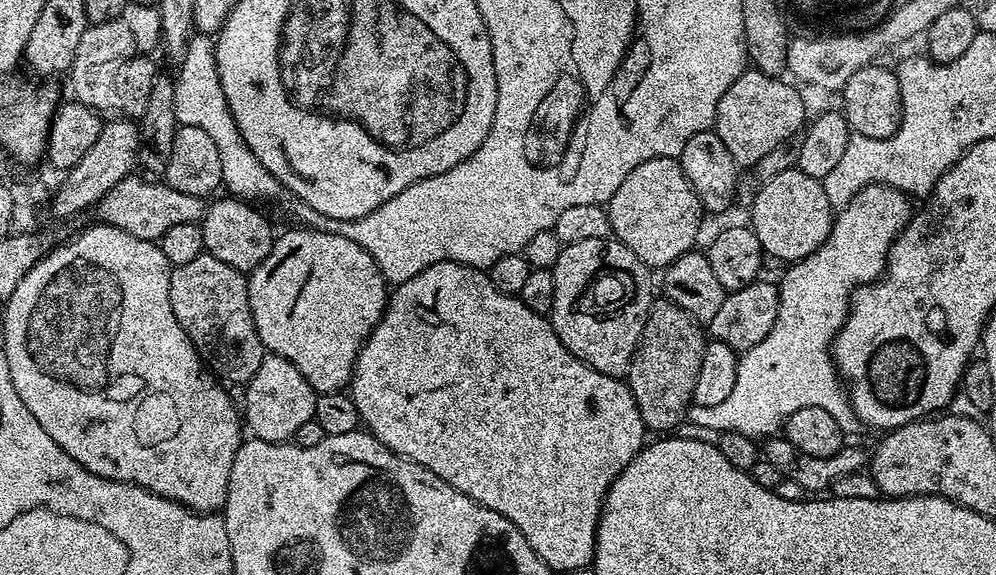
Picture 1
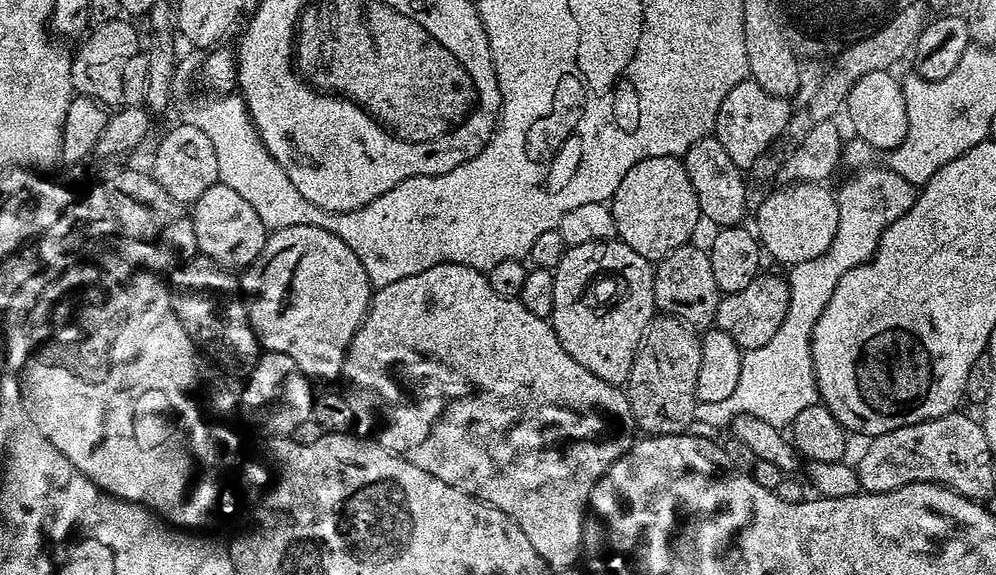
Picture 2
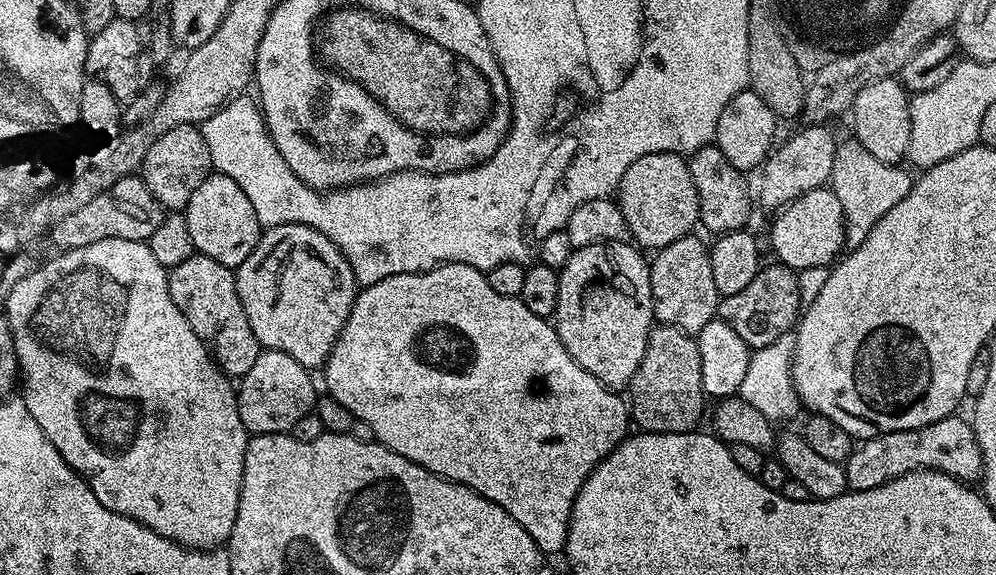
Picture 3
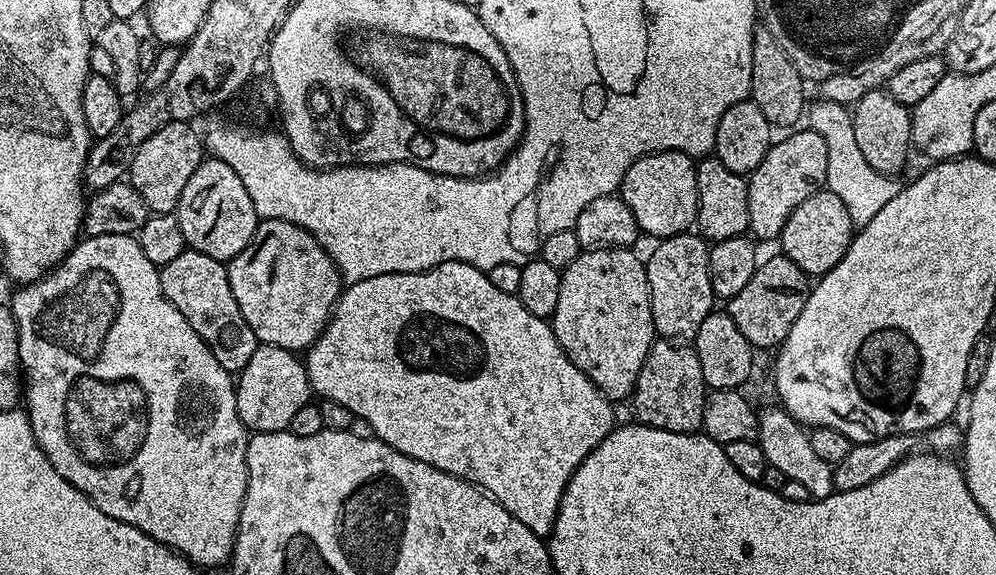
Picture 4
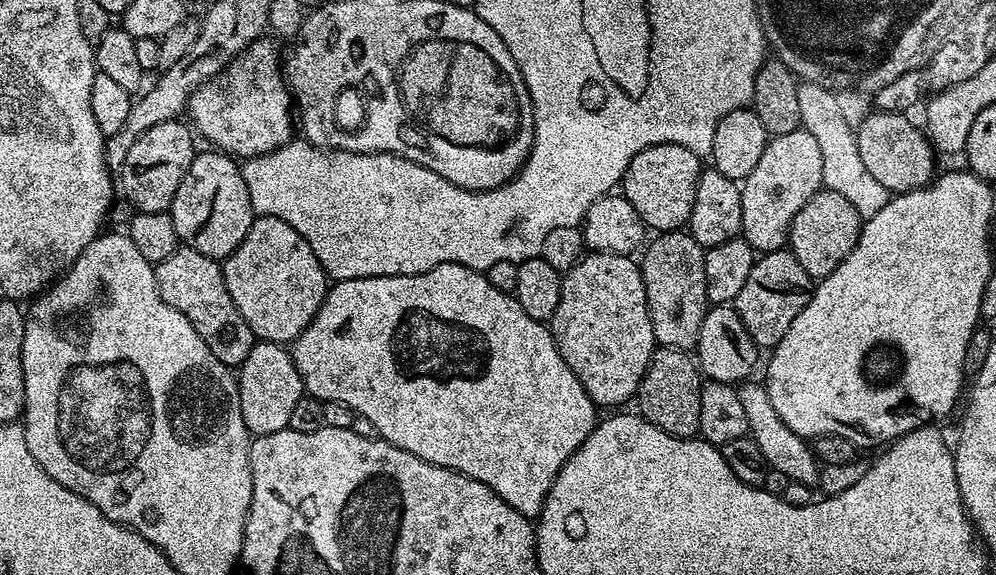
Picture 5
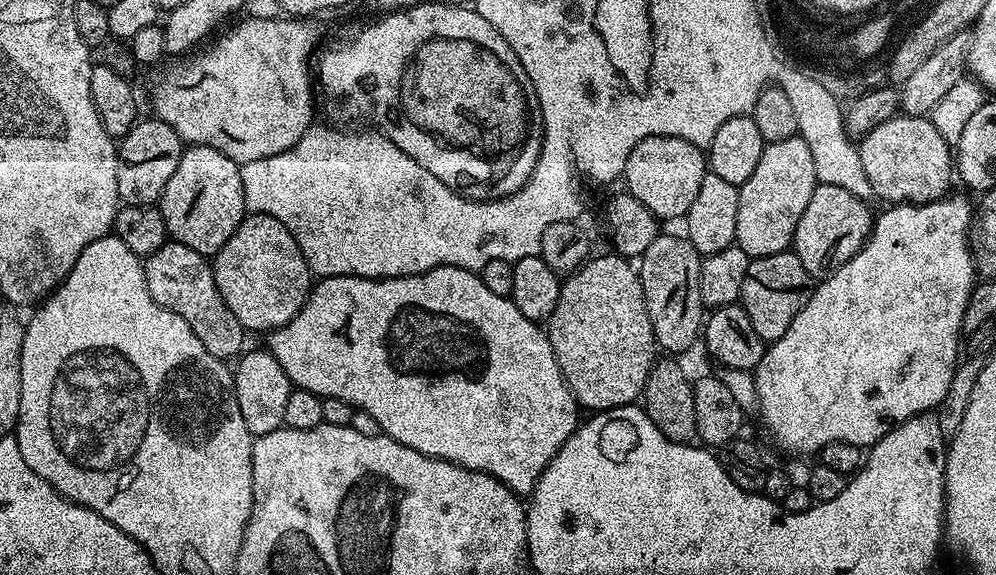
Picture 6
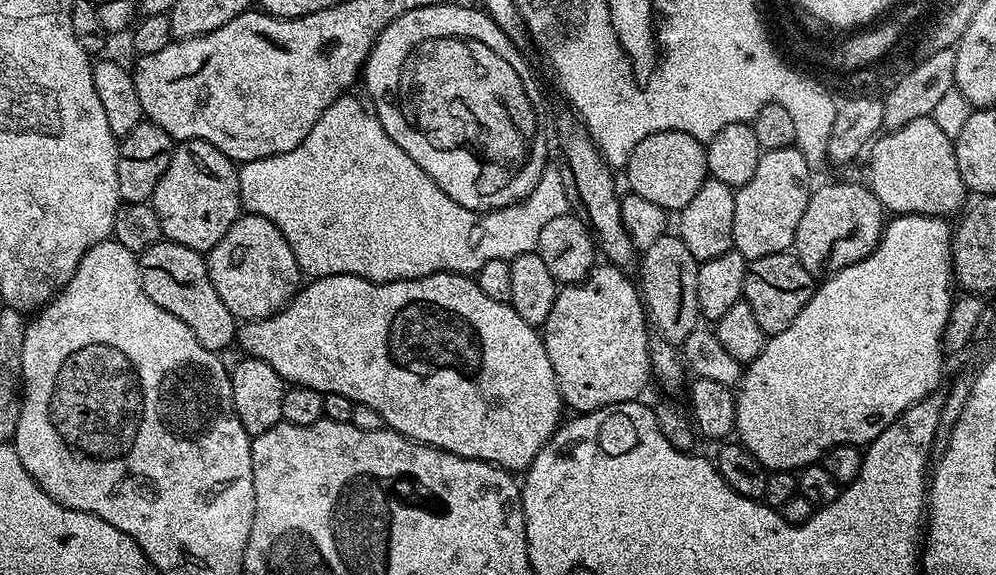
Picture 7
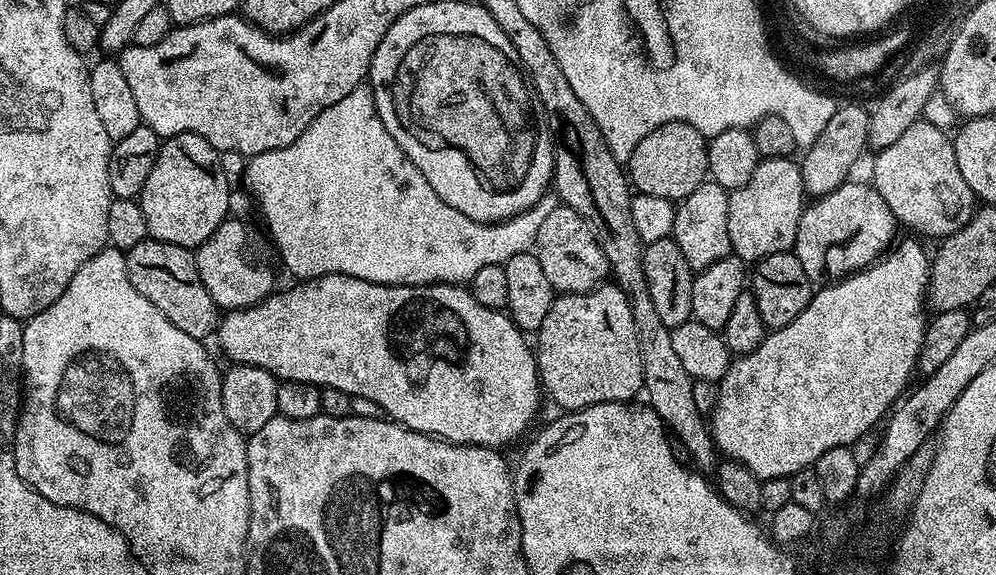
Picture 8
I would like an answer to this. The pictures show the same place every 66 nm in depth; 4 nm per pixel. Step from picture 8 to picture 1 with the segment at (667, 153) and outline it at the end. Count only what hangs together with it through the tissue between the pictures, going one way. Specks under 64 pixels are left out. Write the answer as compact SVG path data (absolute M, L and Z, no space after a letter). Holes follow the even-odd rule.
M671 156L662 158L650 158L650 162L642 162L642 166L634 166L630 174L626 174L626 179L618 190L608 200L606 205L611 235L620 243L626 245L634 255L650 270L663 270L669 264L673 264L682 254L693 251L696 235L700 232L700 216L702 209L700 200L694 194L686 174L682 174L682 166L679 159Z

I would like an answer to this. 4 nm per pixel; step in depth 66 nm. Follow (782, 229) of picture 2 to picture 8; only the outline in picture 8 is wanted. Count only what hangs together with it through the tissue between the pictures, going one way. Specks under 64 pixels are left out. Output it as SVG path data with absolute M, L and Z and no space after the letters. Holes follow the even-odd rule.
M852 183L839 184L830 194L813 199L805 207L802 218L798 222L794 251L798 262L802 262L802 270L806 270L806 274L813 282L835 282L844 279L845 276L851 276L853 272L859 272L860 269L881 259L897 239L898 225L890 206L882 202L882 194L878 194L878 190L872 187L871 183Z

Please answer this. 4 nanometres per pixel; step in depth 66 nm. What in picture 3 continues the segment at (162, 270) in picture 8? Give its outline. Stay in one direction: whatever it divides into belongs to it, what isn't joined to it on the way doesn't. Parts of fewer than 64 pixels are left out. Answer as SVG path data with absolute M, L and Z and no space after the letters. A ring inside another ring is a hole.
M194 254L186 262L178 262L168 273L168 293L174 298L174 306L190 322L194 334L207 344L221 372L239 378L254 366L262 351L254 330L242 310L242 302L236 289L236 274L233 269L214 262L214 258Z

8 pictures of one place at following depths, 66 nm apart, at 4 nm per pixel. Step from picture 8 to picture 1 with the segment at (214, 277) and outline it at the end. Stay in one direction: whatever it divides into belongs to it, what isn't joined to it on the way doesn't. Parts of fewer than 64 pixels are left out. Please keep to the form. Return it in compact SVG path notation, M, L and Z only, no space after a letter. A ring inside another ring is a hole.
M296 226L293 232L273 239L270 254L252 269L247 282L254 326L265 353L290 361L317 394L341 391L352 379L352 368L356 365L360 347L374 326L378 326L388 306L390 288L374 258L370 258L358 242L350 242L350 238L341 232Z

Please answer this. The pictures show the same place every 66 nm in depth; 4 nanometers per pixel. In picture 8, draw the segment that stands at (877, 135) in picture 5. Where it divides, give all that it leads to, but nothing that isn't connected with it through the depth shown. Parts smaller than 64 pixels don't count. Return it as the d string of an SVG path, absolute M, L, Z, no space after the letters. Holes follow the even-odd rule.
M921 118L898 137L894 146L879 149L875 156L870 183L882 194L882 202L890 206L897 225L943 238L962 230L972 220L978 197L966 186L962 170L958 170L958 158L947 131Z

